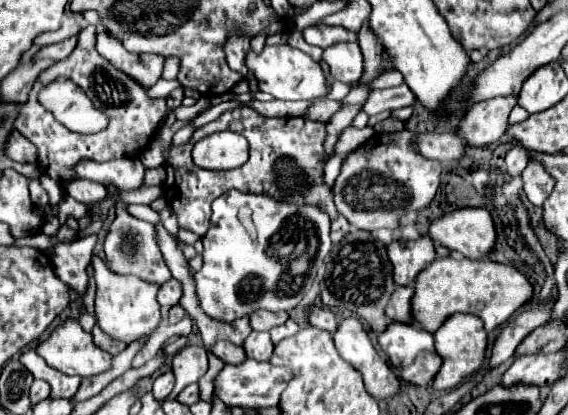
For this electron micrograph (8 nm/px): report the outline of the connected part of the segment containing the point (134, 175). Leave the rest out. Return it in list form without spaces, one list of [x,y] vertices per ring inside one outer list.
[[[120,157],[106,163],[98,163],[98,161],[78,163],[74,173],[78,179],[90,179],[102,185],[112,183],[122,191],[130,191],[142,187],[144,167],[138,157]]]

